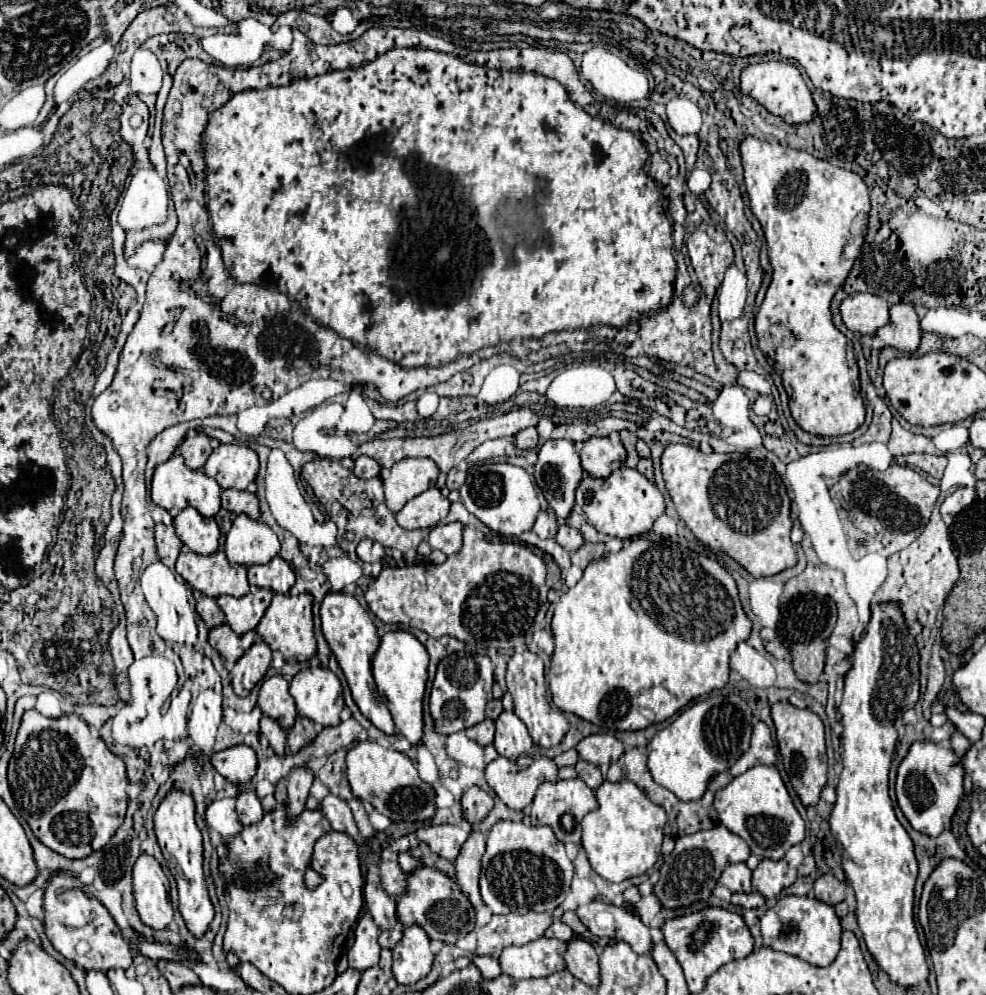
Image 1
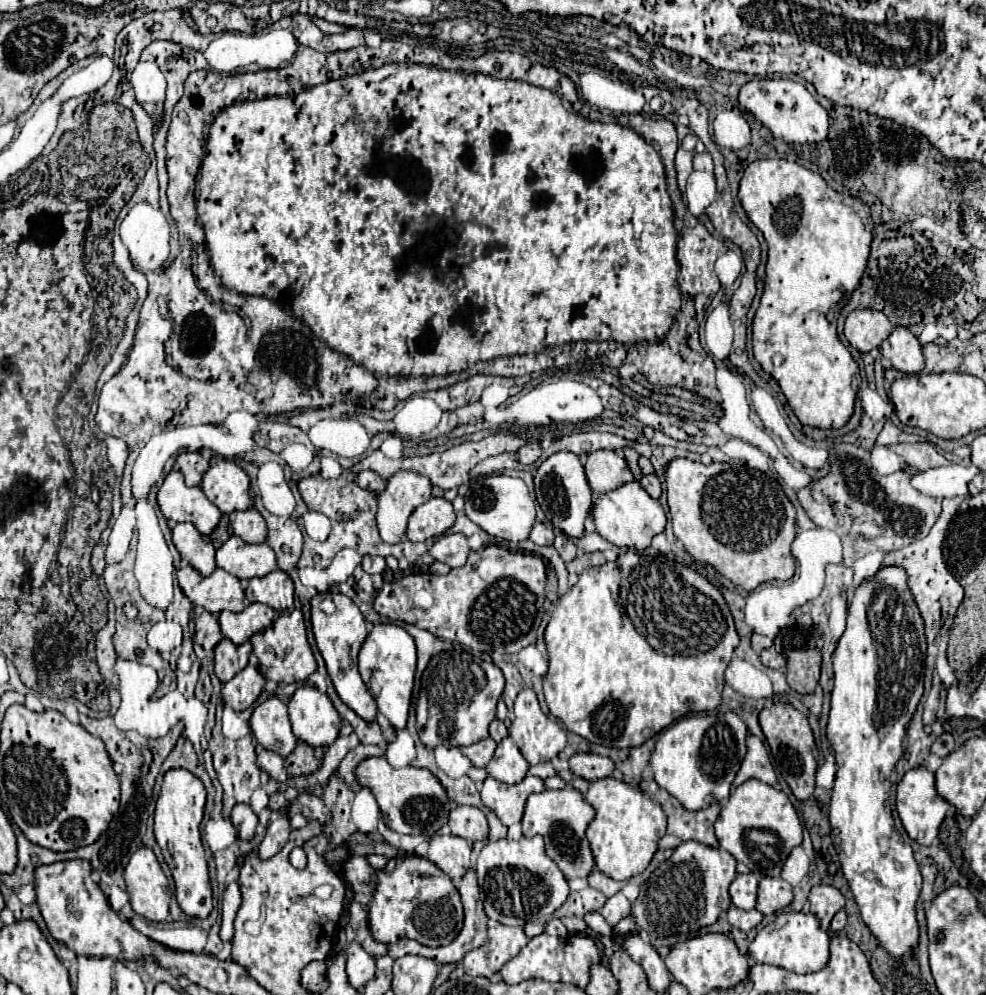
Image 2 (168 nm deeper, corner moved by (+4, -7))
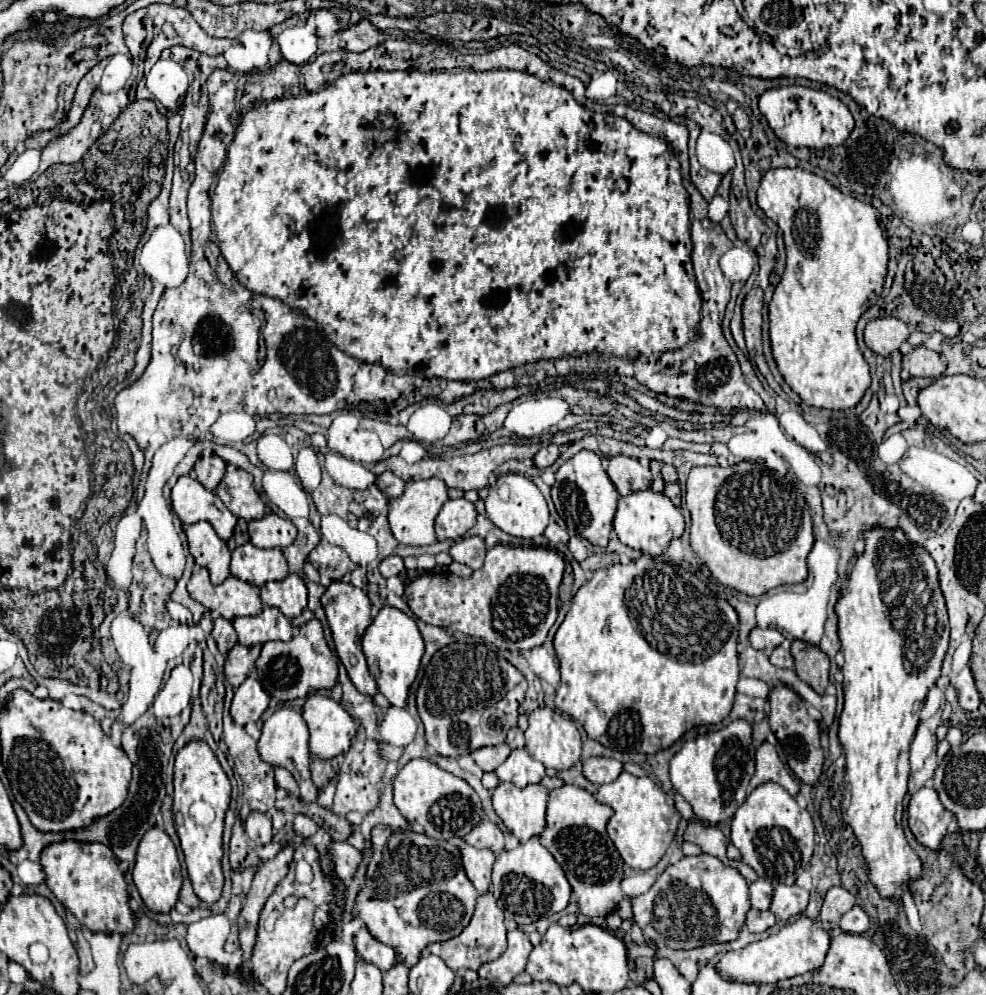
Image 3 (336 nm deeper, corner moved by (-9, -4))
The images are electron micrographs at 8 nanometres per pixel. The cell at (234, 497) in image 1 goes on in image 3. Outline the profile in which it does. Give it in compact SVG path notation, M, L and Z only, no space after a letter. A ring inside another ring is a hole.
M267 514L261 520L249 522L249 536L251 544L257 548L285 548L293 544L297 528L289 518Z

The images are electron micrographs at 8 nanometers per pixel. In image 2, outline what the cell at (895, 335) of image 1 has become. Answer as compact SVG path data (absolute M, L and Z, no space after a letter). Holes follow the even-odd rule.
M894 327L892 335L880 345L882 357L886 357L898 371L920 373L924 367L922 345L908 327Z

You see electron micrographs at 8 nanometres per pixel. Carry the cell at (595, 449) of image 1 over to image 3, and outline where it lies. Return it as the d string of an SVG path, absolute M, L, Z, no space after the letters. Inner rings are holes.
M615 456L609 460L607 474L621 496L651 488L651 472L647 464L629 456Z

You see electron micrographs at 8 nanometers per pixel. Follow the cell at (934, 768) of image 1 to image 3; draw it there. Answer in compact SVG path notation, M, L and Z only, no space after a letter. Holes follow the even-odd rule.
M921 788L909 802L909 828L919 844L929 850L939 850L947 826L953 822L949 810L943 808L933 788Z

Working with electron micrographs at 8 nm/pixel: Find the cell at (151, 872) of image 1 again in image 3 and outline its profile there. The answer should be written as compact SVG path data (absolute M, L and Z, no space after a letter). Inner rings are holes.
M149 828L145 832L145 836L137 848L137 858L135 858L135 866L133 866L133 880L135 880L135 886L149 910L169 912L171 908L175 908L175 902L177 902L179 890L181 890L181 864L177 858L175 844L165 830Z

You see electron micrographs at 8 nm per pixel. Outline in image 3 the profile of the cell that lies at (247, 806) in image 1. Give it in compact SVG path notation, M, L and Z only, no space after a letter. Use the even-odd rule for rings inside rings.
M253 812L247 822L245 822L245 832L247 836L251 838L251 842L255 846L265 846L273 840L273 826L271 826L271 820L261 814L261 812Z

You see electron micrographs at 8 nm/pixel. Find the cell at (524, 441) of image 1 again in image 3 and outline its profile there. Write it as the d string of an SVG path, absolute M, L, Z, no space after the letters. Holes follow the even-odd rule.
M549 444L549 446L545 446L545 448L541 448L541 450L537 452L537 456L533 458L533 462L535 462L537 468L547 468L547 466L551 466L557 458L559 458L559 446L557 446L557 444Z

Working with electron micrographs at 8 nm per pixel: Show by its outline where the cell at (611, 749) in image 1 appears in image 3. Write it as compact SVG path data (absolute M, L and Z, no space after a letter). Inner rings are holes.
M589 758L583 762L583 776L597 786L613 782L621 770L621 762L615 758Z

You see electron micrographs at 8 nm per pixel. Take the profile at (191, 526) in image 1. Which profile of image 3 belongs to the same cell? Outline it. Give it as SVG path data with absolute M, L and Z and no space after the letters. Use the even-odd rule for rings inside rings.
M195 522L185 526L187 534L187 548L189 554L195 558L195 562L209 570L211 582L221 584L227 580L229 574L229 562L231 552L227 544L215 534L213 526L209 522Z

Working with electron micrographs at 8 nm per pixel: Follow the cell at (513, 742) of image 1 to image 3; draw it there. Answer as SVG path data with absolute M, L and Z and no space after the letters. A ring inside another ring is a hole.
M517 748L495 774L501 782L513 782L517 788L525 788L529 784L539 784L545 778L545 766L533 760L525 748Z

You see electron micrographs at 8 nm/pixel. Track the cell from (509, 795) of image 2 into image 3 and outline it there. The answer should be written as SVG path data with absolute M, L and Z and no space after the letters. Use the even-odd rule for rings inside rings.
M501 782L493 792L493 810L513 836L527 842L545 828L547 796L549 790L541 784L517 788L511 782Z

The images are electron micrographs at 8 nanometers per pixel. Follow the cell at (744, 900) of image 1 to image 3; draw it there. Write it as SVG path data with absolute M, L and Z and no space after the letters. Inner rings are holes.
M751 908L749 914L747 914L745 926L747 926L749 932L765 932L765 930L771 928L775 922L777 922L777 918L773 916L773 912L769 912L769 910L767 910L767 912L761 912L761 910Z

